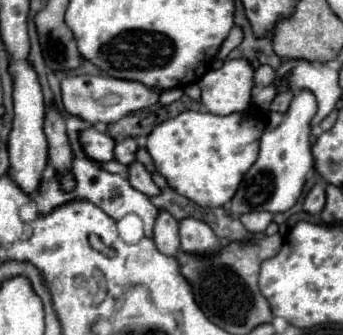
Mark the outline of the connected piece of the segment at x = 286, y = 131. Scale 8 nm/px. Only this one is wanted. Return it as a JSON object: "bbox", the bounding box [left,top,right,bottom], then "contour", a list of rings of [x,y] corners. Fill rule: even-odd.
{"bbox":[229,90,317,216],"contour":[[[297,90],[287,112],[269,112],[267,126],[259,142],[259,158],[243,176],[243,182],[229,204],[233,216],[253,210],[287,212],[301,196],[307,172],[313,166],[311,154],[311,120],[317,112],[317,102],[311,90]]]}

